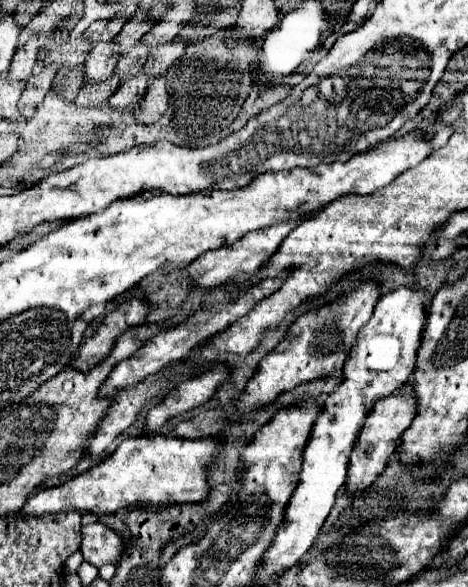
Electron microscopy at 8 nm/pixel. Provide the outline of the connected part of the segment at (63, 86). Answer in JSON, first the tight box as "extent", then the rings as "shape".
{"extent":[52,66,82,102],"shape":[[[82,66],[78,68],[60,68],[52,82],[52,90],[64,100],[72,102],[82,88]]]}

